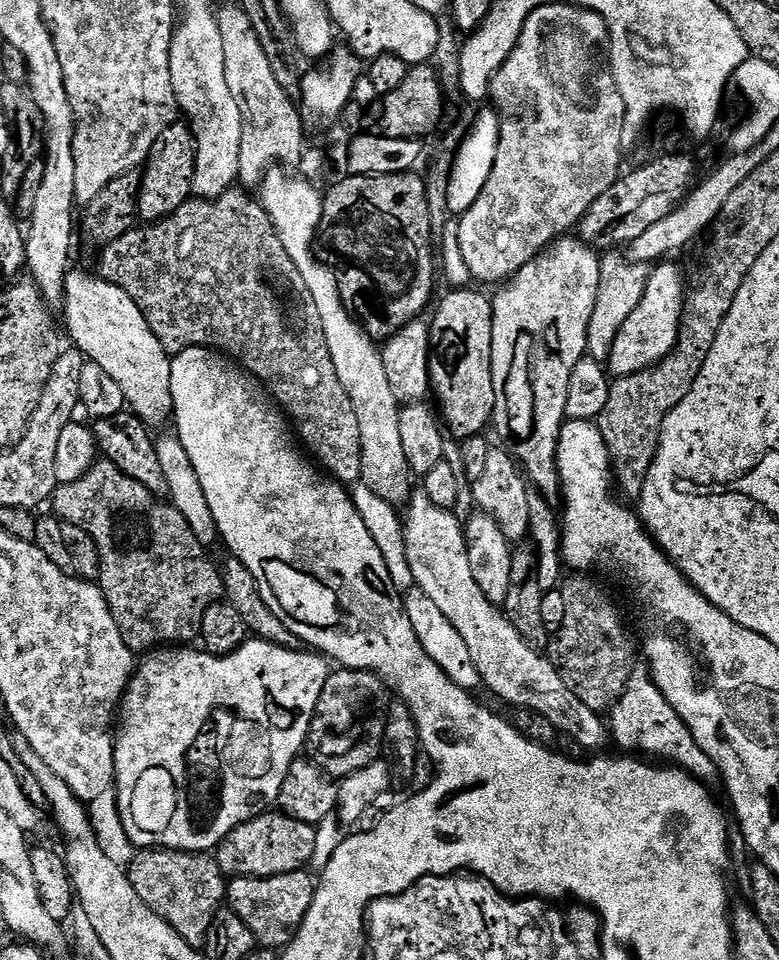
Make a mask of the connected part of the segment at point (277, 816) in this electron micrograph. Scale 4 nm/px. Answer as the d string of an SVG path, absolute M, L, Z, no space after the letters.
M268 810L235 828L215 849L214 859L228 878L299 872L316 852L316 832L317 829L311 824L298 822L279 810Z

